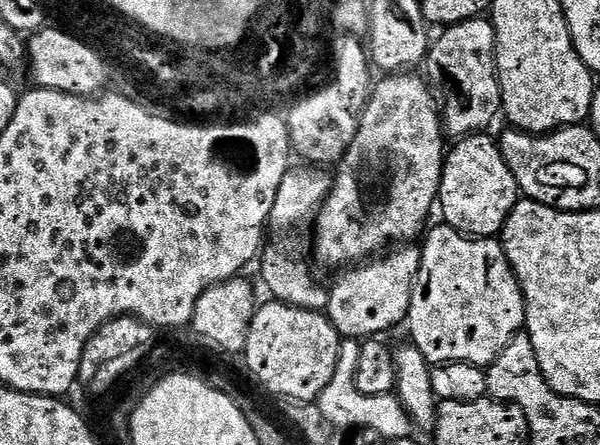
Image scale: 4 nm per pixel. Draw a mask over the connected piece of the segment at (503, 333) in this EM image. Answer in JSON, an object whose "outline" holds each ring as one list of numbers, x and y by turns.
{"outline":[[448,225,440,226,435,228,433,232,430,230,424,236,423,246,421,247,421,264,419,265,419,273,413,282,411,305,409,306,409,317,407,320,409,335,413,338,410,339,412,346,417,347,419,353,423,353,423,357,431,365,439,363,474,363,476,367,488,368,489,364,495,361,495,357,499,357,499,353,518,335,525,325,525,298,521,292,521,287,517,284,517,274,515,274,513,267,509,264,508,257,505,256,505,248,501,246,496,238,479,239,463,235,461,232,456,231,454,227]]}

